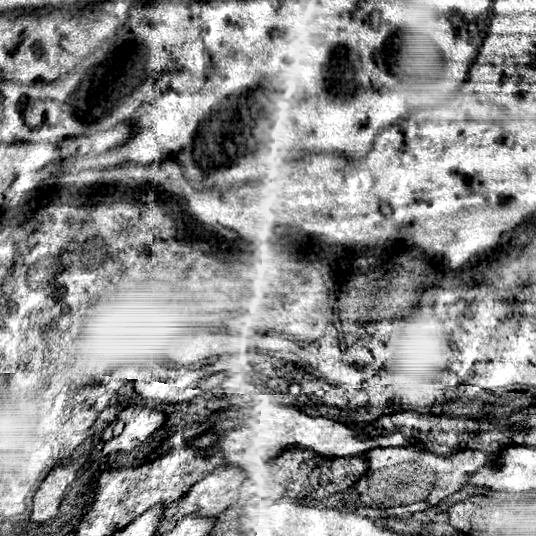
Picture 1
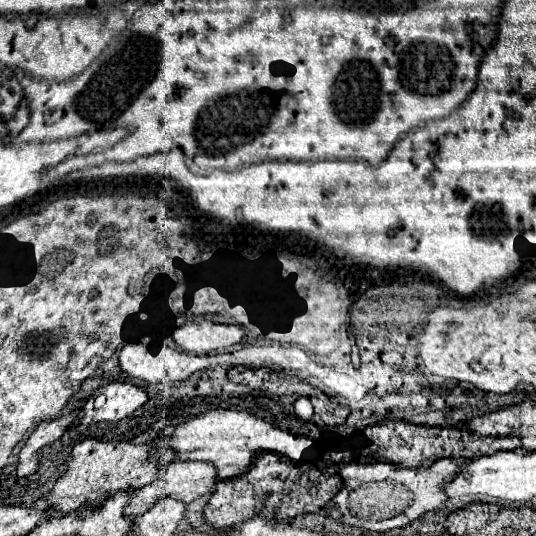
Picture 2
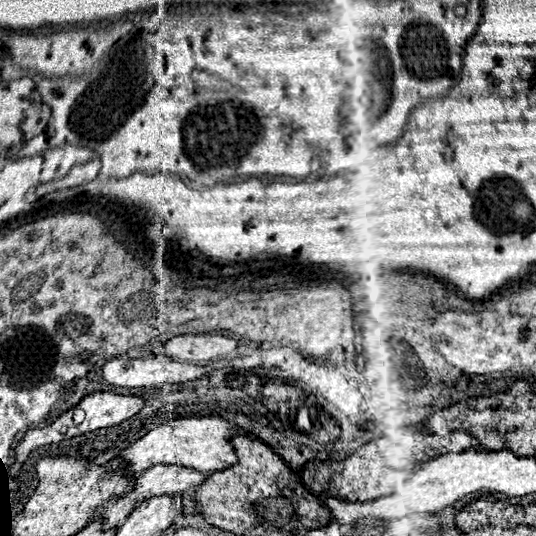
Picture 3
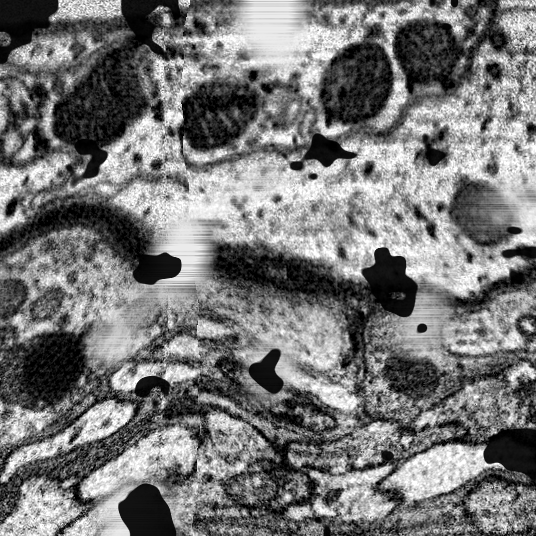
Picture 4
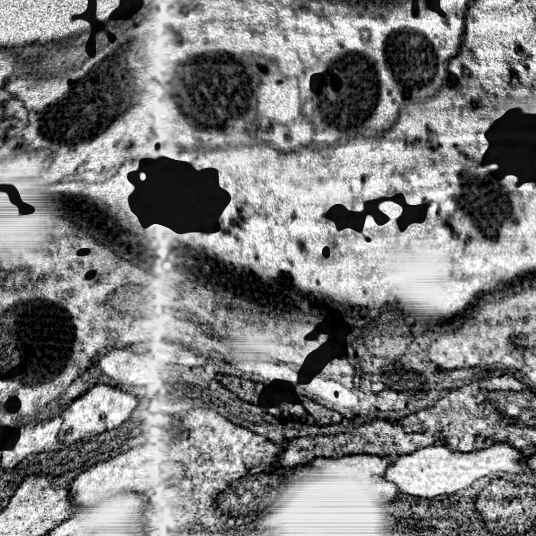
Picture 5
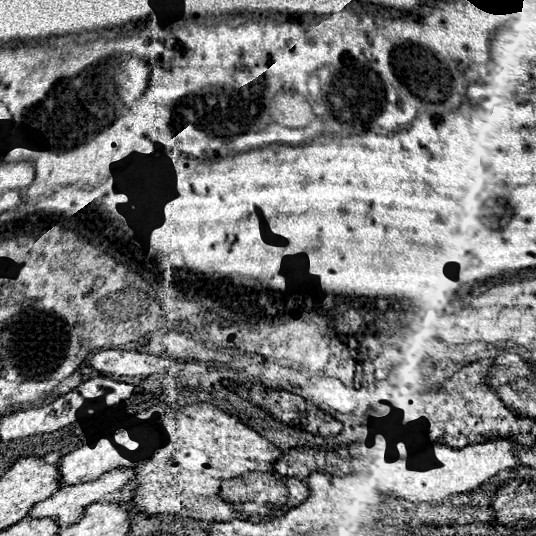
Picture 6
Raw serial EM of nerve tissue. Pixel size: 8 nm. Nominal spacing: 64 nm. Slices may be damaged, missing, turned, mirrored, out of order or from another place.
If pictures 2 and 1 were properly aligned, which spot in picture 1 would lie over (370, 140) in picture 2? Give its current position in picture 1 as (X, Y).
(354, 127)

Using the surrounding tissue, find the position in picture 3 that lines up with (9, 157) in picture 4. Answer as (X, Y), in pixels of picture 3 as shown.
(11, 153)

